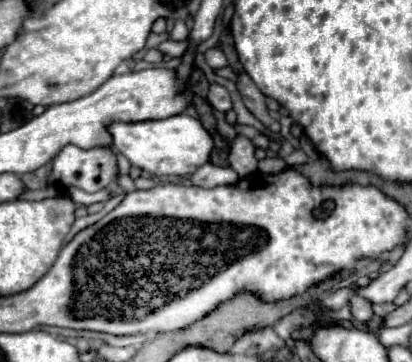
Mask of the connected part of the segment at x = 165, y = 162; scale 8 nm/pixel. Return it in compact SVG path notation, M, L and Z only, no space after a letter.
M174 115L160 121L140 121L140 123L112 123L108 131L114 135L114 149L124 153L128 161L150 175L156 177L186 177L192 175L200 165L210 161L214 149L212 135L204 125L186 115Z

